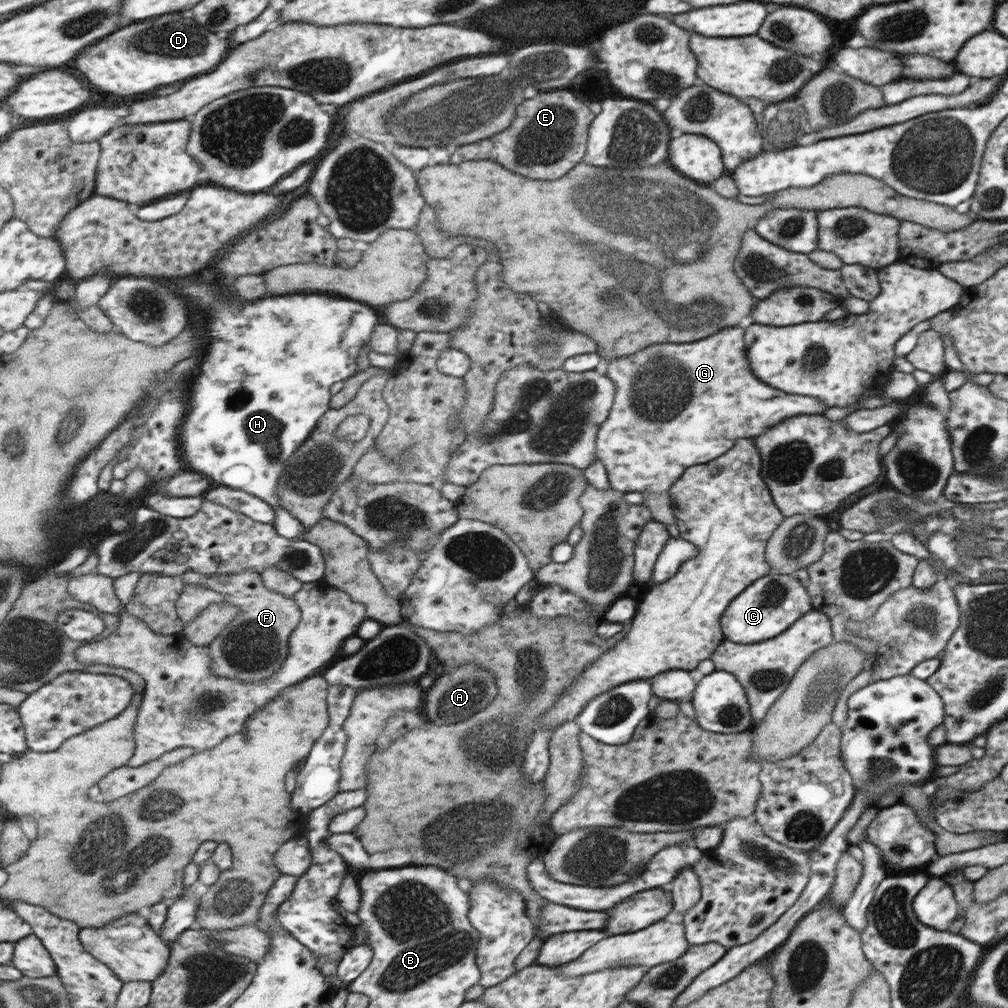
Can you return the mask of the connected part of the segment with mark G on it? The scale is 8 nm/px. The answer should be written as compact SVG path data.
M740 325L696 342L652 344L632 356L610 359L606 372L616 380L616 408L611 408L612 420L599 428L600 462L606 468L611 489L622 493L669 492L686 468L714 461L738 440L760 436L792 416L822 415L828 409L817 398L788 394L760 380L752 370L745 348L745 328Z

